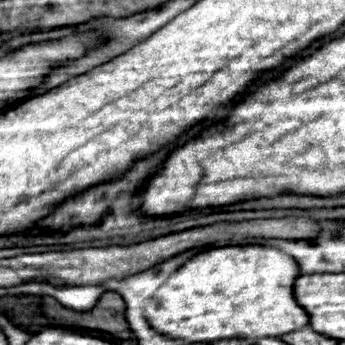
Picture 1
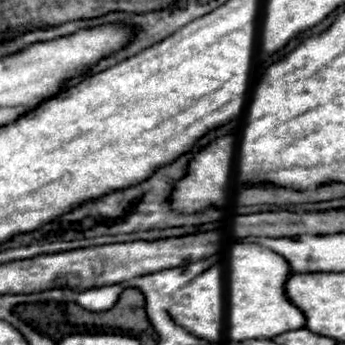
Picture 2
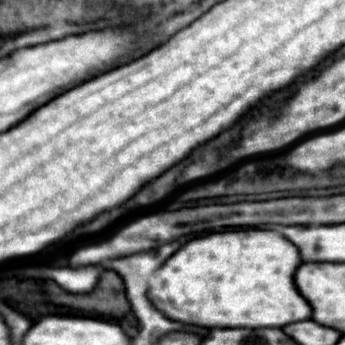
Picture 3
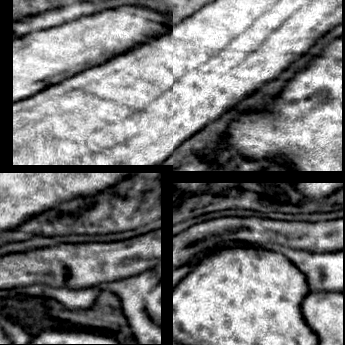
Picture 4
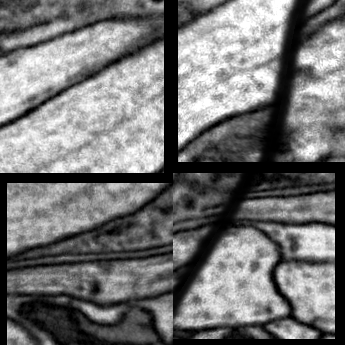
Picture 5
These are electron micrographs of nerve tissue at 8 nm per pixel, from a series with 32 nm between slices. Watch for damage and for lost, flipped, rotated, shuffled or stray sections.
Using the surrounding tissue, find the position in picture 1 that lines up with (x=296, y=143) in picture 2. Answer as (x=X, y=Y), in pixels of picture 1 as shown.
(x=319, y=143)

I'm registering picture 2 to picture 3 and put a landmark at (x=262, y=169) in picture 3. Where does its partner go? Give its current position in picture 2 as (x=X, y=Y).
(x=246, y=182)

